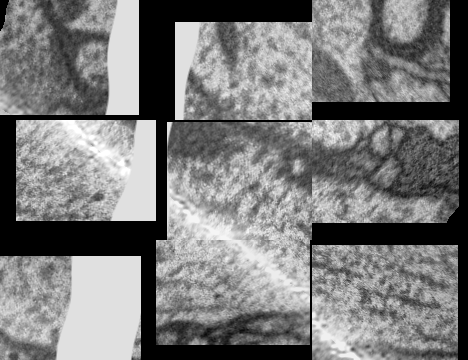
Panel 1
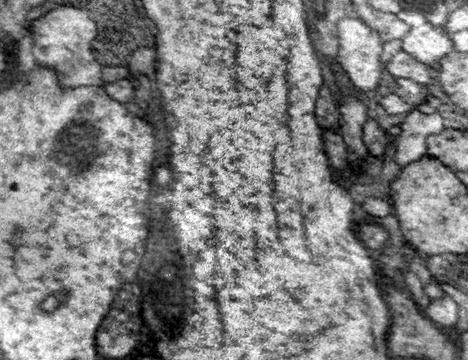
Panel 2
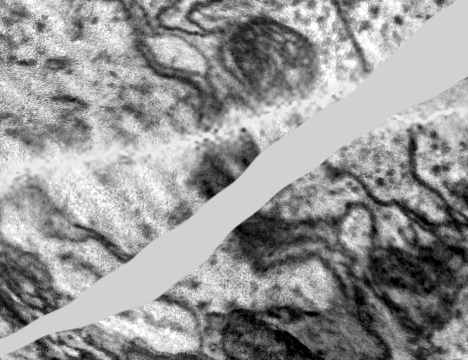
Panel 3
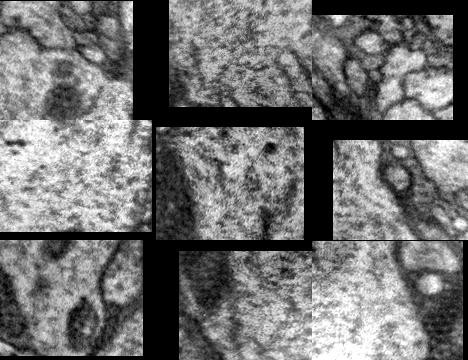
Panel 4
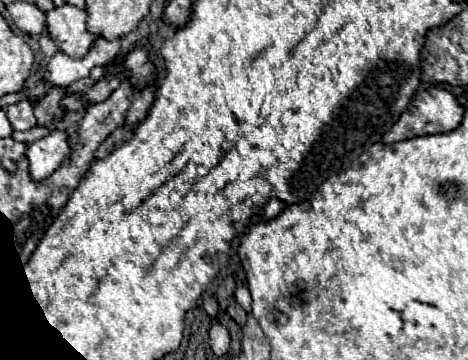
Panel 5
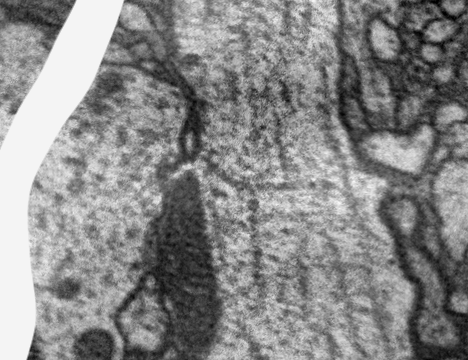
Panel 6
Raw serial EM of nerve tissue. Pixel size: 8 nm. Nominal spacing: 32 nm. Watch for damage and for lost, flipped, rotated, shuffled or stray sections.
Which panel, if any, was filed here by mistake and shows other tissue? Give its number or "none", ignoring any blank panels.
3

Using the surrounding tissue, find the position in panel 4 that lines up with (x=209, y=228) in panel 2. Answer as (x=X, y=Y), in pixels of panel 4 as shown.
(x=220, y=179)

